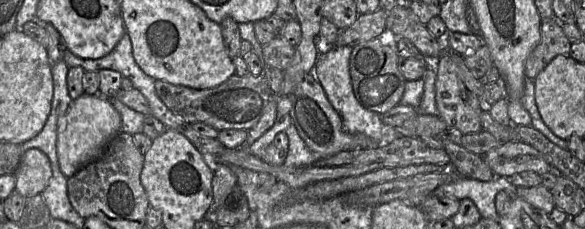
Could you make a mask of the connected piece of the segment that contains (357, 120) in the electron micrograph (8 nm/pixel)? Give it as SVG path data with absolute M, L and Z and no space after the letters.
M333 46L326 53L319 54L313 70L314 75L323 87L330 104L341 116L343 128L347 133L364 135L376 147L388 145L400 135L399 130L386 125L381 119L381 114L364 108L356 99L349 73L349 60L352 49L351 46Z

